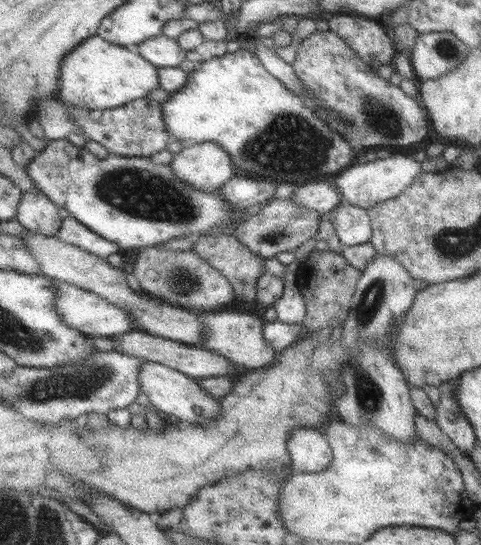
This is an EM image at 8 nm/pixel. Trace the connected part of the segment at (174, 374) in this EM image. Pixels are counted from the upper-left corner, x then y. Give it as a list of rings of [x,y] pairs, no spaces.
[[[146,361],[141,364],[141,390],[150,395],[155,407],[172,416],[173,419],[193,423],[207,423],[216,418],[221,411],[222,398],[216,398],[201,385],[198,378],[192,378],[181,370],[162,363]]]

